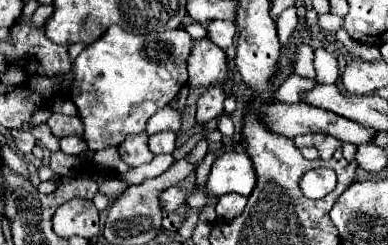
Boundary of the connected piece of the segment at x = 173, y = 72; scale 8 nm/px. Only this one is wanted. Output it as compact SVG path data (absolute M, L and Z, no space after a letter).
M109 26L109 30L93 44L89 44L73 64L73 84L71 100L77 106L77 116L81 118L85 130L83 140L91 152L105 150L109 146L119 146L129 134L145 132L147 120L163 106L167 106L187 82L187 56L193 46L191 36L183 30L165 30L157 34L129 34L121 26Z

